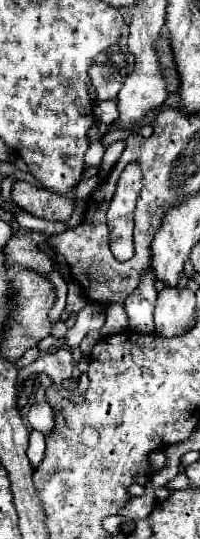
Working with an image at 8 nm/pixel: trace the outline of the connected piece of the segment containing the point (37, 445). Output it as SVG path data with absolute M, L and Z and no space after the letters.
M30 431L30 447L28 447L28 459L32 463L32 467L38 467L40 465L40 459L44 455L44 449L46 449L46 443L44 443L44 435L36 435L36 439L32 437L32 431Z

